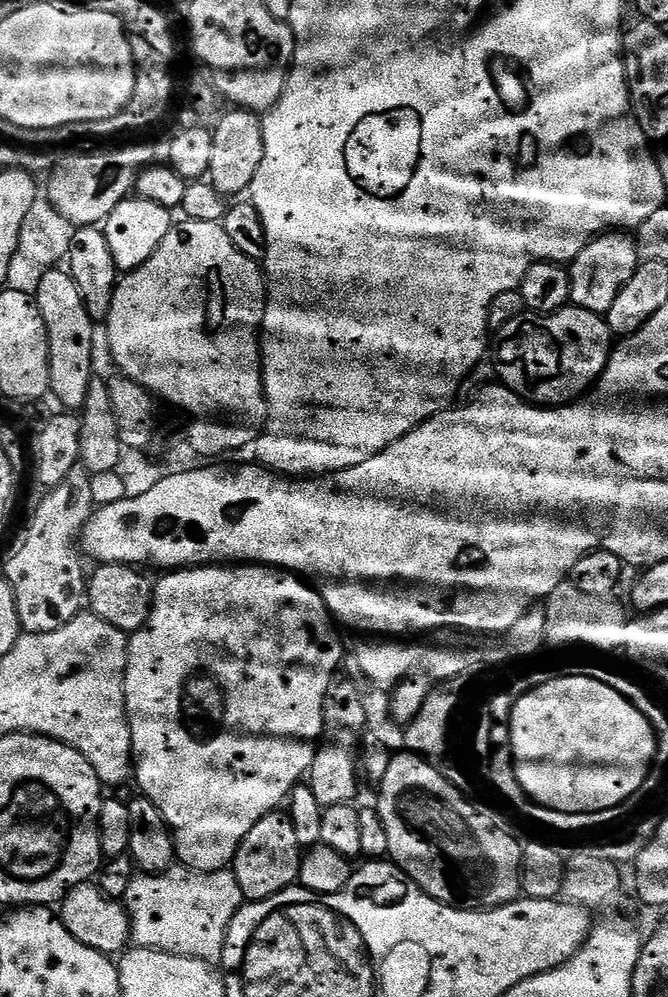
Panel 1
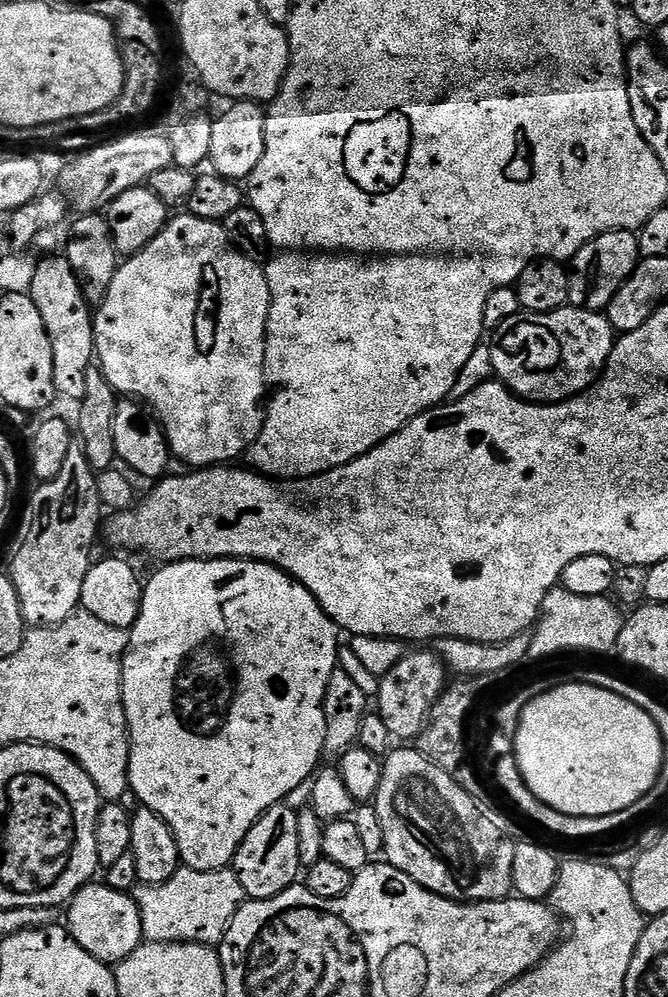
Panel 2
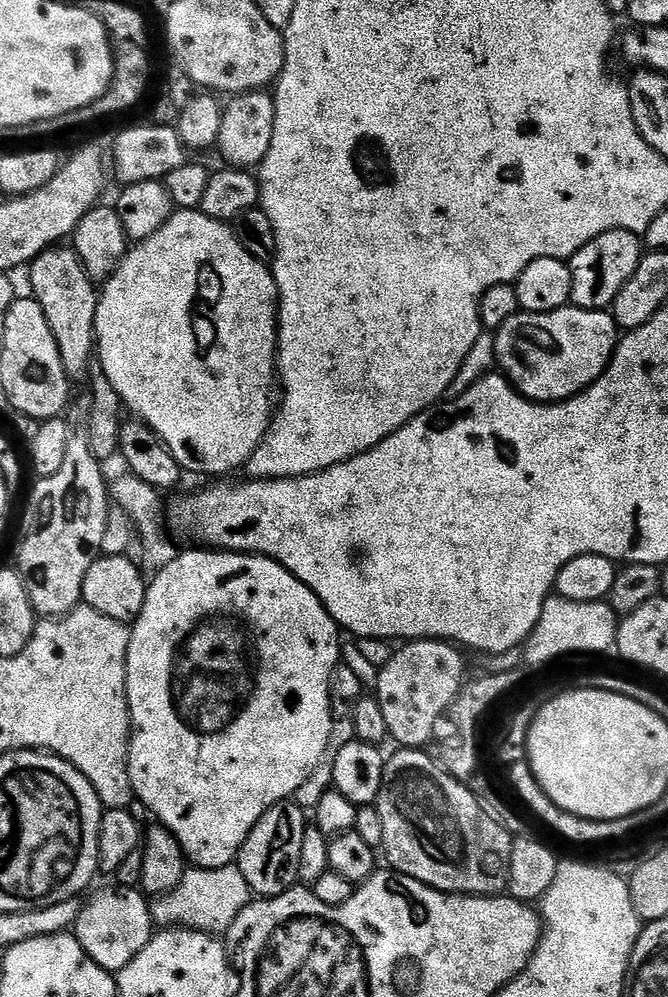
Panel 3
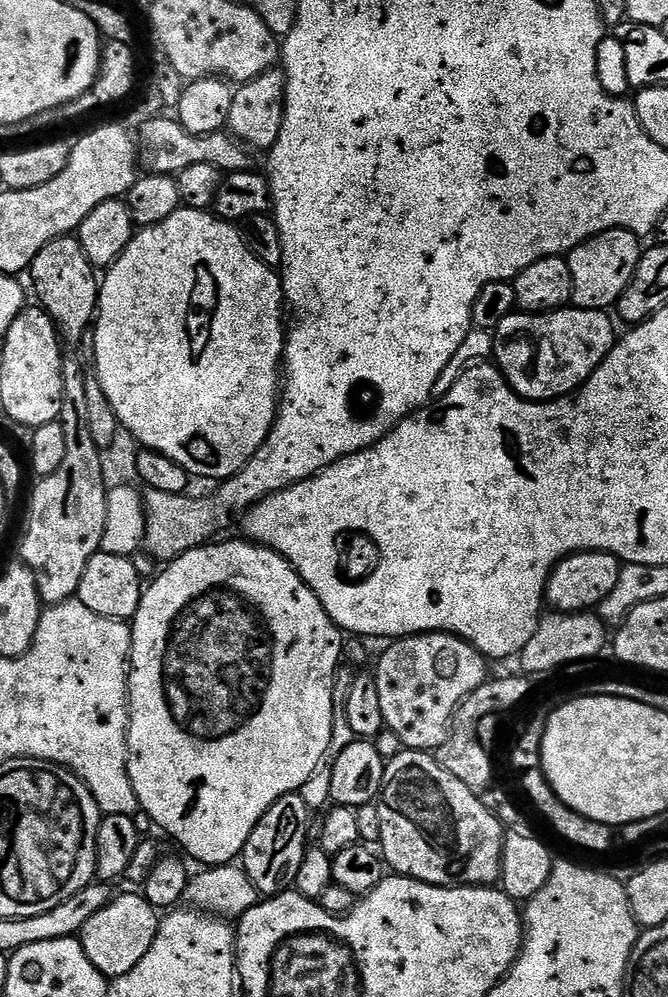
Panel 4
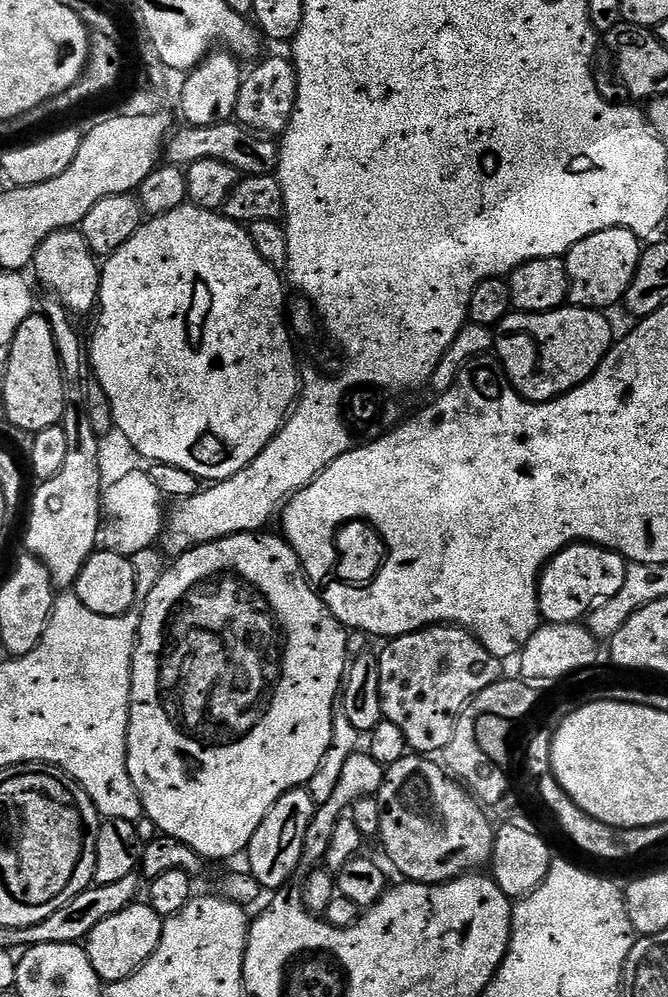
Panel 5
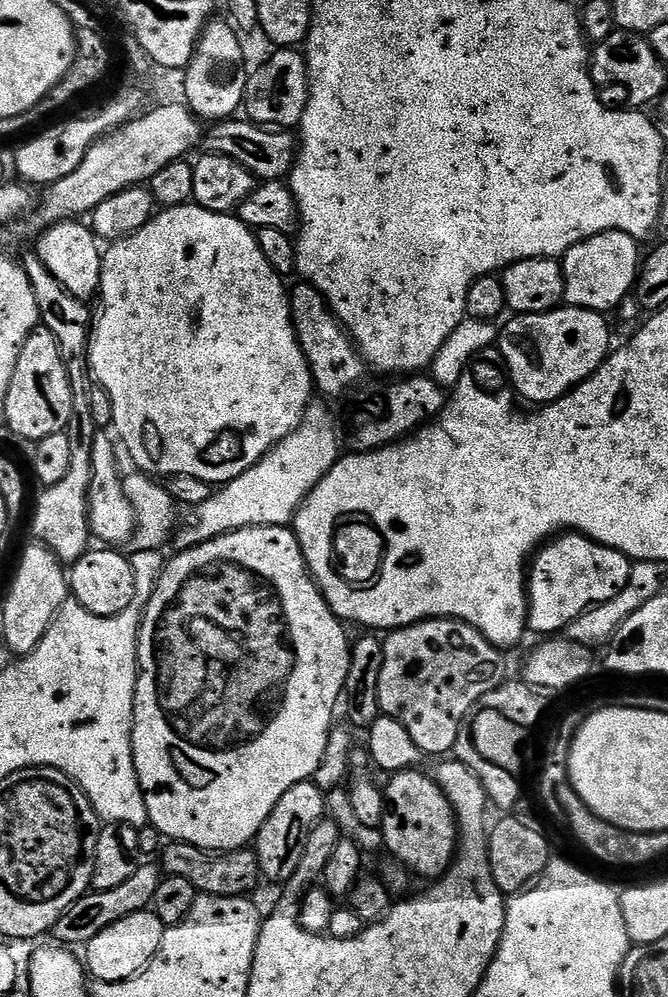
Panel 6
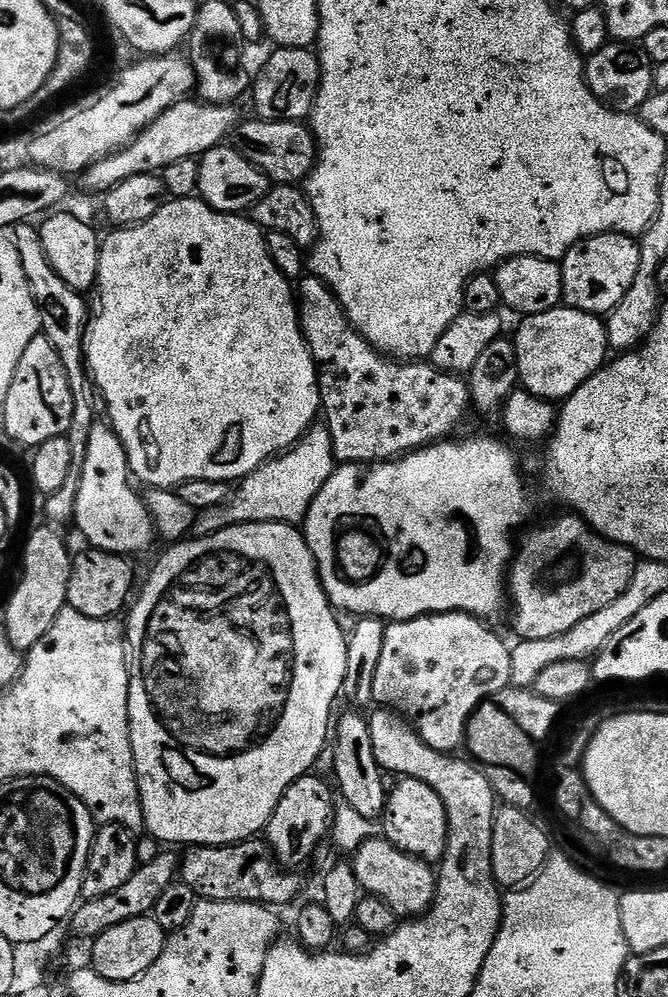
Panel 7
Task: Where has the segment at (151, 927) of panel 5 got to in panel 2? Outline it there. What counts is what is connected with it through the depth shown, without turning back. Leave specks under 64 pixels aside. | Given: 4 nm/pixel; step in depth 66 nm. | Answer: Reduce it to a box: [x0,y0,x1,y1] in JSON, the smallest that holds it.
[66,882,144,966]

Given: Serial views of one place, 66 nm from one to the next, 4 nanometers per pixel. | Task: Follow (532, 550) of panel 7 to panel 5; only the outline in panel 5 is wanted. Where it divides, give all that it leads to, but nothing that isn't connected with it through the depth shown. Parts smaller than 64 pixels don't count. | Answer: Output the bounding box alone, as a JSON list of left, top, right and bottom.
[540,544,629,624]

